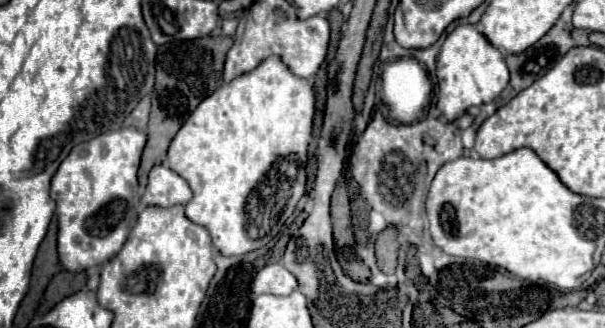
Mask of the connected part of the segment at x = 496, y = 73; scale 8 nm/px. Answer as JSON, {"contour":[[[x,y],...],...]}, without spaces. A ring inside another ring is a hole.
{"contour":[[[458,25],[444,41],[436,59],[438,109],[448,121],[466,113],[468,107],[494,101],[508,85],[508,67],[502,53],[480,33],[476,25]]]}

